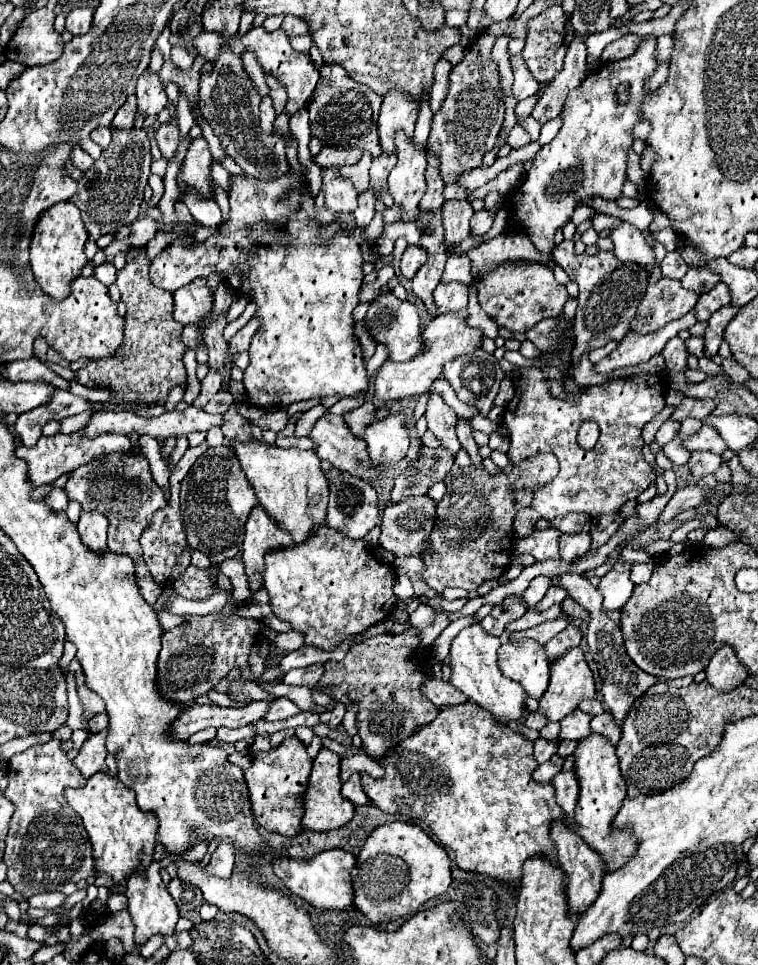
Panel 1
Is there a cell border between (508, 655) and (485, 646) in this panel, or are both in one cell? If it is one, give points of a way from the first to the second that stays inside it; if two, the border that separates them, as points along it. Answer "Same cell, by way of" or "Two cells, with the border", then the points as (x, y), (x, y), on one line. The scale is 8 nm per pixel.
Two cells, with the border (502, 645), (498, 650), (497, 663), (499, 669), (509, 679), (519, 683), (528, 696)

